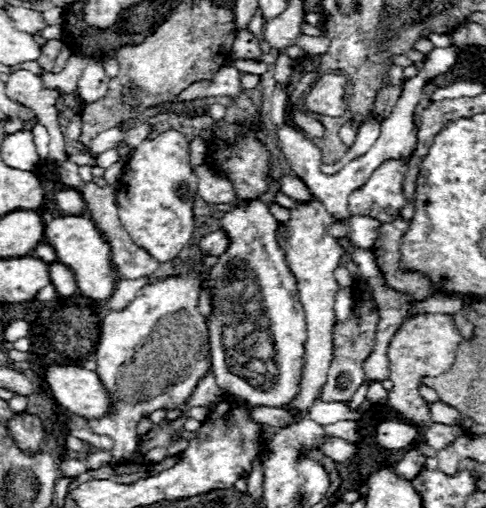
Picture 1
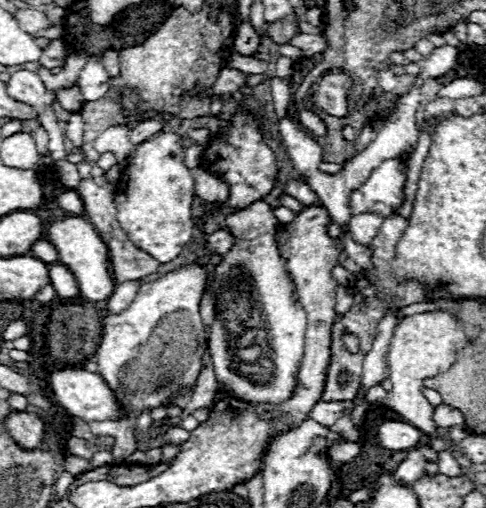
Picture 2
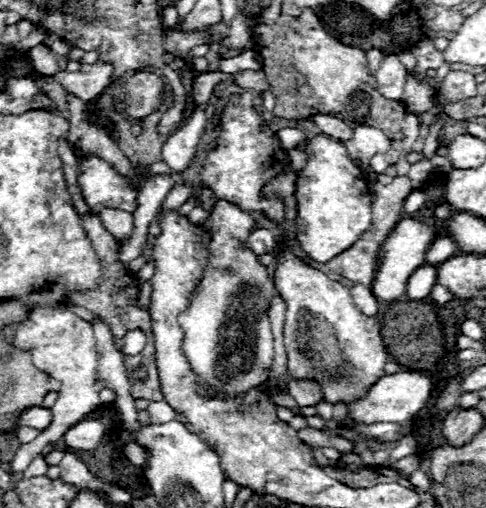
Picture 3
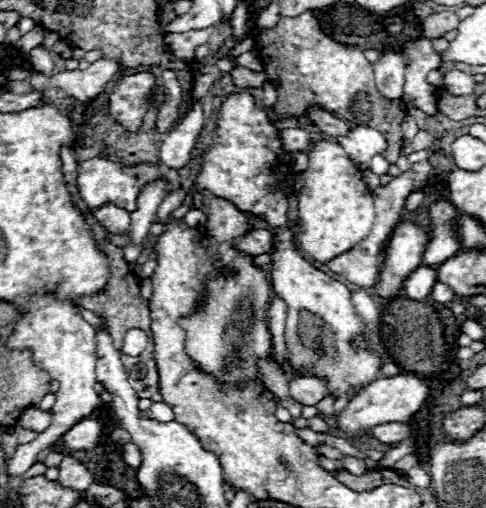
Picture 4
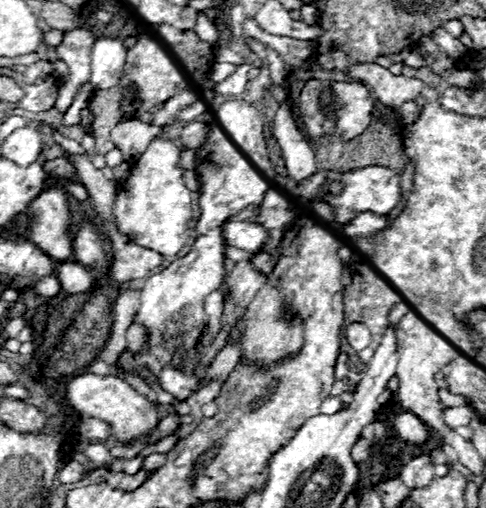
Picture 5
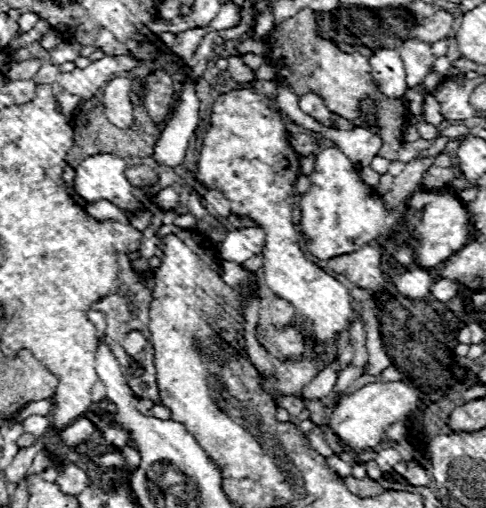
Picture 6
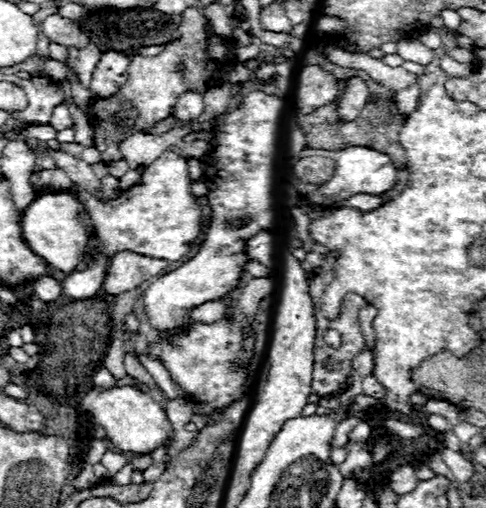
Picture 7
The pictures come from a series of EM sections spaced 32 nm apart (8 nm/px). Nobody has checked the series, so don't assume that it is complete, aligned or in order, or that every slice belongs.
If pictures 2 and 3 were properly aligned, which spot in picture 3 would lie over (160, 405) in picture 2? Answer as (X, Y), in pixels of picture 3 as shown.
(325, 405)

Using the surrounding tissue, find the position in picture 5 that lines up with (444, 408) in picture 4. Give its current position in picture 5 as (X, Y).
(44, 405)

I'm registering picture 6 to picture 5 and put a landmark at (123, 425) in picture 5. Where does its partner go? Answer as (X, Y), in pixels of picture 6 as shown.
(366, 429)

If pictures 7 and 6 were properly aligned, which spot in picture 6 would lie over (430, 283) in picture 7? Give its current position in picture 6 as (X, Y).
(39, 287)

